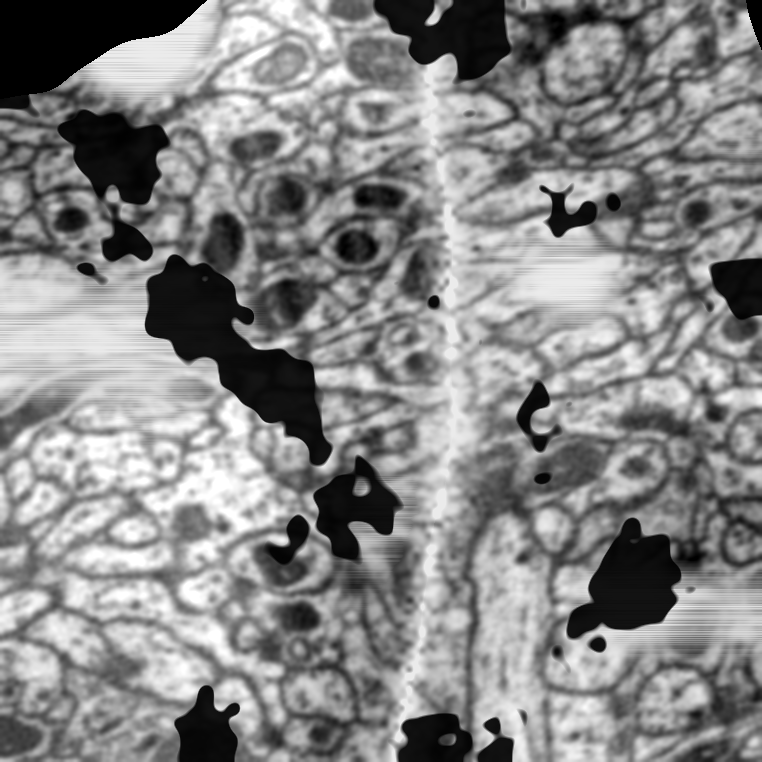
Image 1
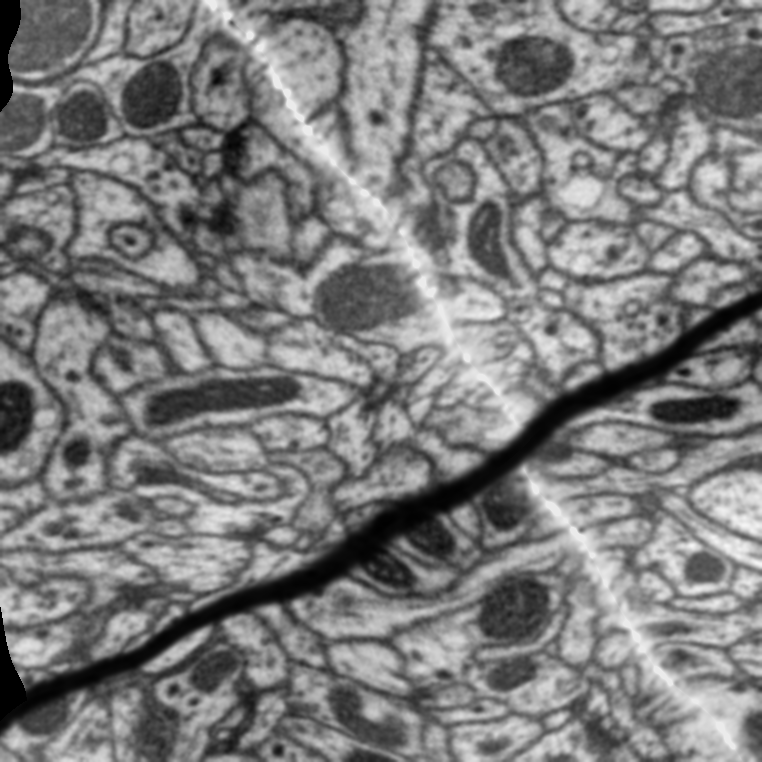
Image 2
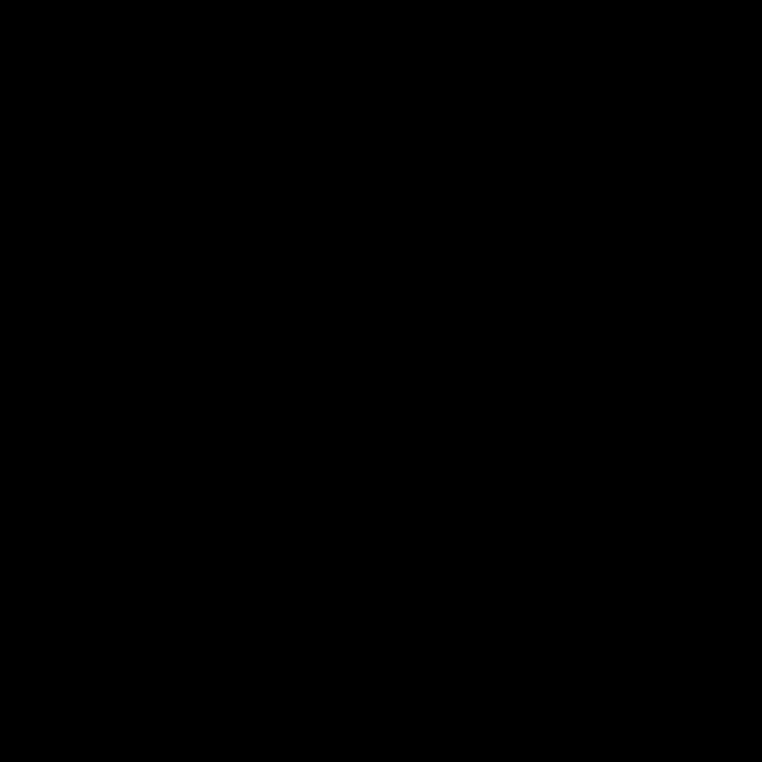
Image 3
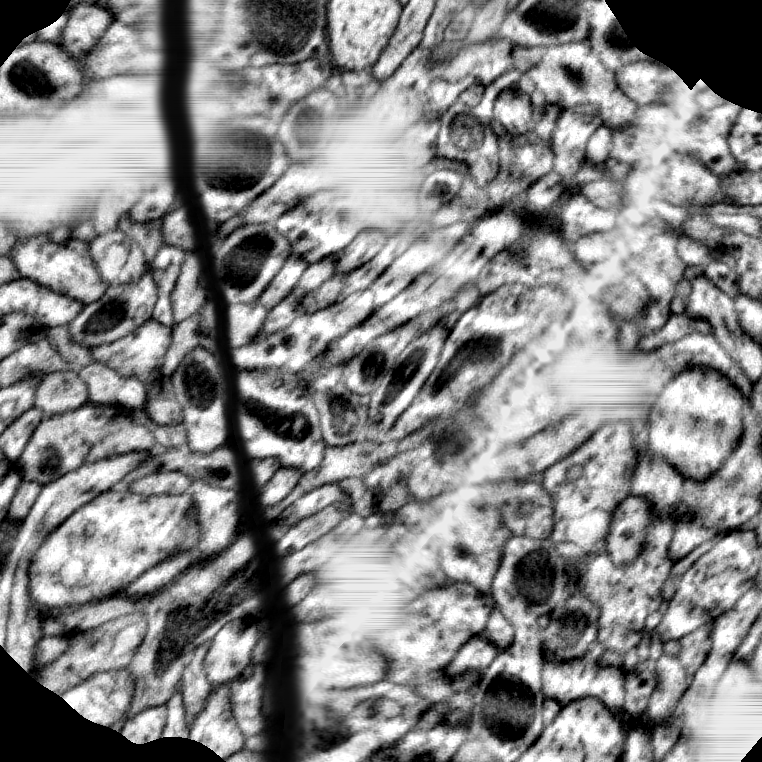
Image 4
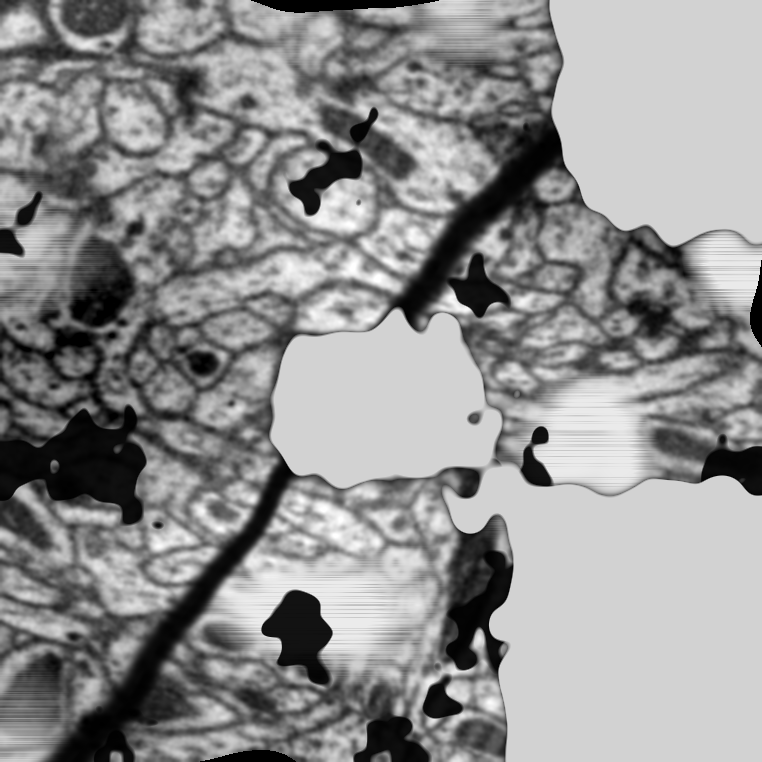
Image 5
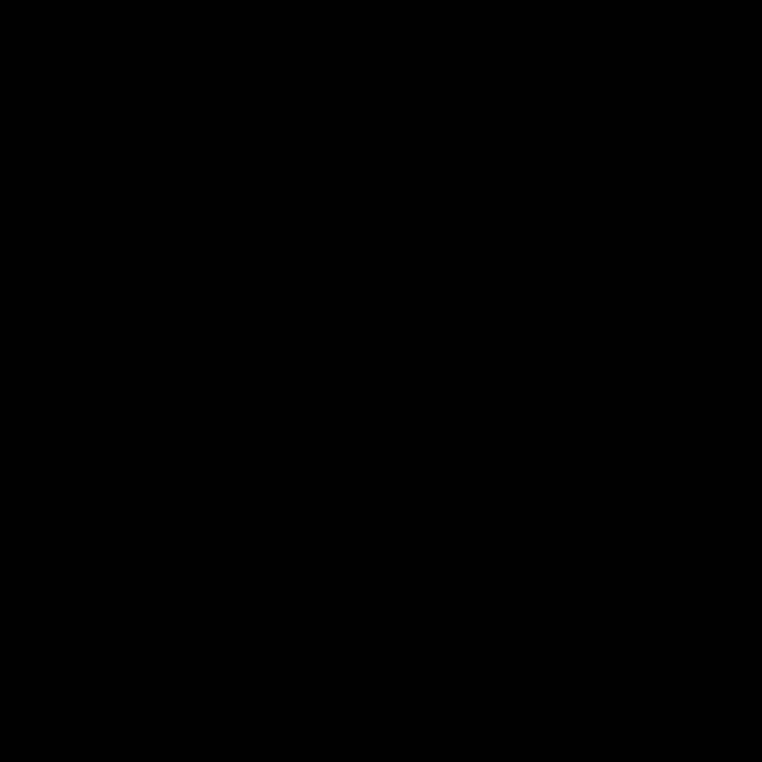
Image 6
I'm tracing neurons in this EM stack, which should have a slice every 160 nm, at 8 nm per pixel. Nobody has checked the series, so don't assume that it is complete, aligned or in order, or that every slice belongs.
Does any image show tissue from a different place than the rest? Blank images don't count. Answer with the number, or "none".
none

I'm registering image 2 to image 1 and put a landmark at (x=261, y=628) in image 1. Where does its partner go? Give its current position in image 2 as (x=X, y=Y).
(x=653, y=196)

